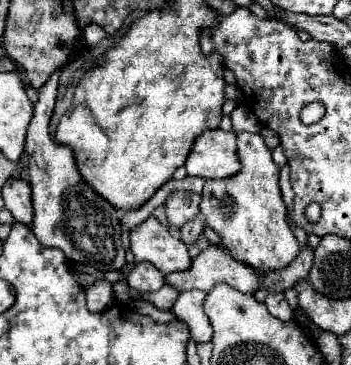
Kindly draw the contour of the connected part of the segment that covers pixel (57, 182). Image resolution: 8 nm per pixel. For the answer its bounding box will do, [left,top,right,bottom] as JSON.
[25,71,125,271]

